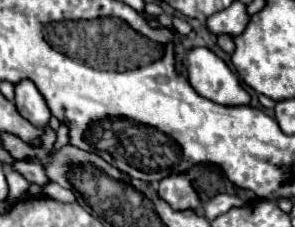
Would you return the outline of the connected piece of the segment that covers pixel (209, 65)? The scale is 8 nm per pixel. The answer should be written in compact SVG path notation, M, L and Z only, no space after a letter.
M197 47L187 55L187 77L199 95L219 105L249 105L251 97L235 73L209 49Z

